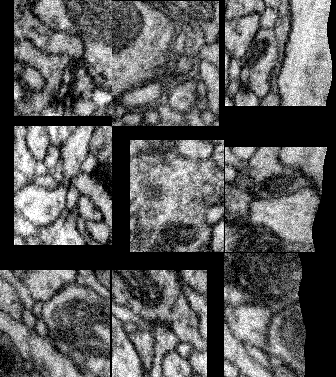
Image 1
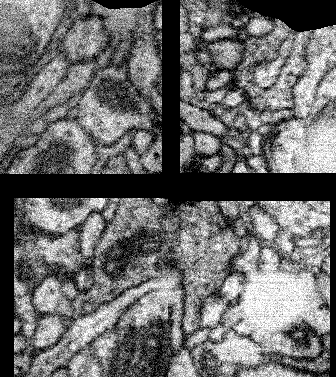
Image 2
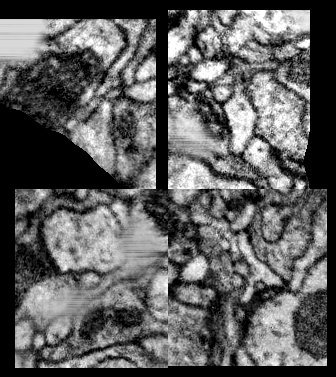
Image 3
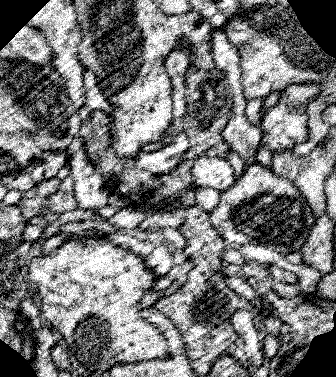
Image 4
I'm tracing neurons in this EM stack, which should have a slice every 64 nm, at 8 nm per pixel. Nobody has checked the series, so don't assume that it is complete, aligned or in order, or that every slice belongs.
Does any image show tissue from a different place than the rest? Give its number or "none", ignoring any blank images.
none

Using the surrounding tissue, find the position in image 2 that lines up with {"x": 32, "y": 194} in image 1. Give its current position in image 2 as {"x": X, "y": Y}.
{"x": 152, "y": 71}

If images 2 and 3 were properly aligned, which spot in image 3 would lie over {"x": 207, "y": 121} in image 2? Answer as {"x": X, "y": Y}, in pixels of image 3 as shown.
{"x": 213, "y": 247}

